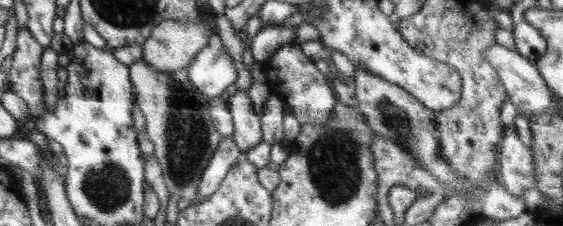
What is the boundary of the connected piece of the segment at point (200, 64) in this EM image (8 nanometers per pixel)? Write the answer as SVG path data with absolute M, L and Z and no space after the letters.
M217 32L212 34L209 44L196 54L186 70L194 87L210 99L224 95L226 87L238 77L232 58L224 52Z

